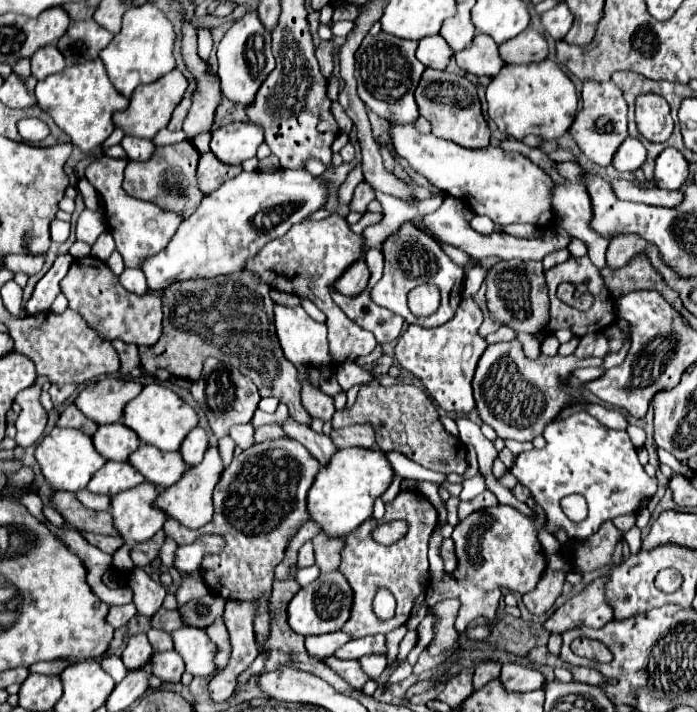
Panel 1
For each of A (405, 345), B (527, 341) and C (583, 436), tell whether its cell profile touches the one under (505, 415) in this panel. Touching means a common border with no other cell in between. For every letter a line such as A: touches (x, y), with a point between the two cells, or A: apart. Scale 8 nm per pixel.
A: touches (473, 376)
B: touches (524, 352)
C: touches (546, 425)

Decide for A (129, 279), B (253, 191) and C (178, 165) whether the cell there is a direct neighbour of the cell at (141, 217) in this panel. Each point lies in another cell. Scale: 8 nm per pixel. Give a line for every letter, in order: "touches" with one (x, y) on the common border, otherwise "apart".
A: touches (133, 267)
B: touches (164, 247)
C: touches (146, 200)

